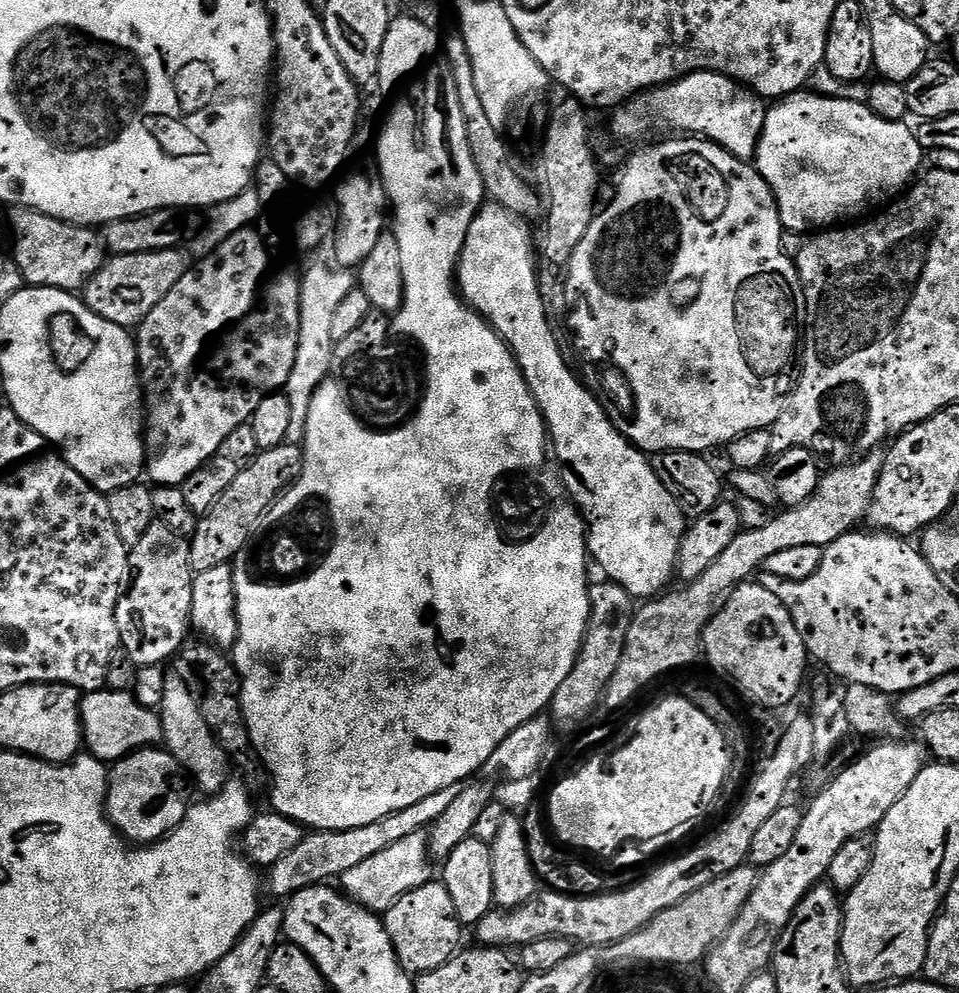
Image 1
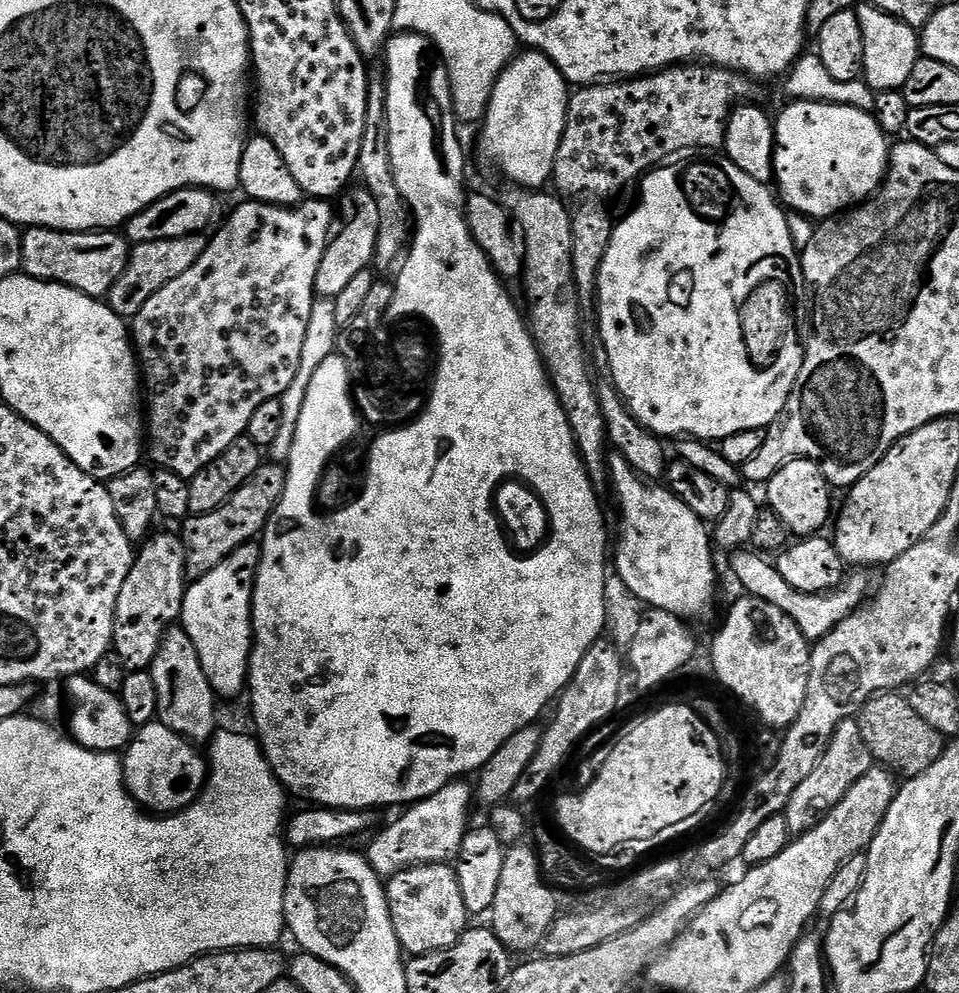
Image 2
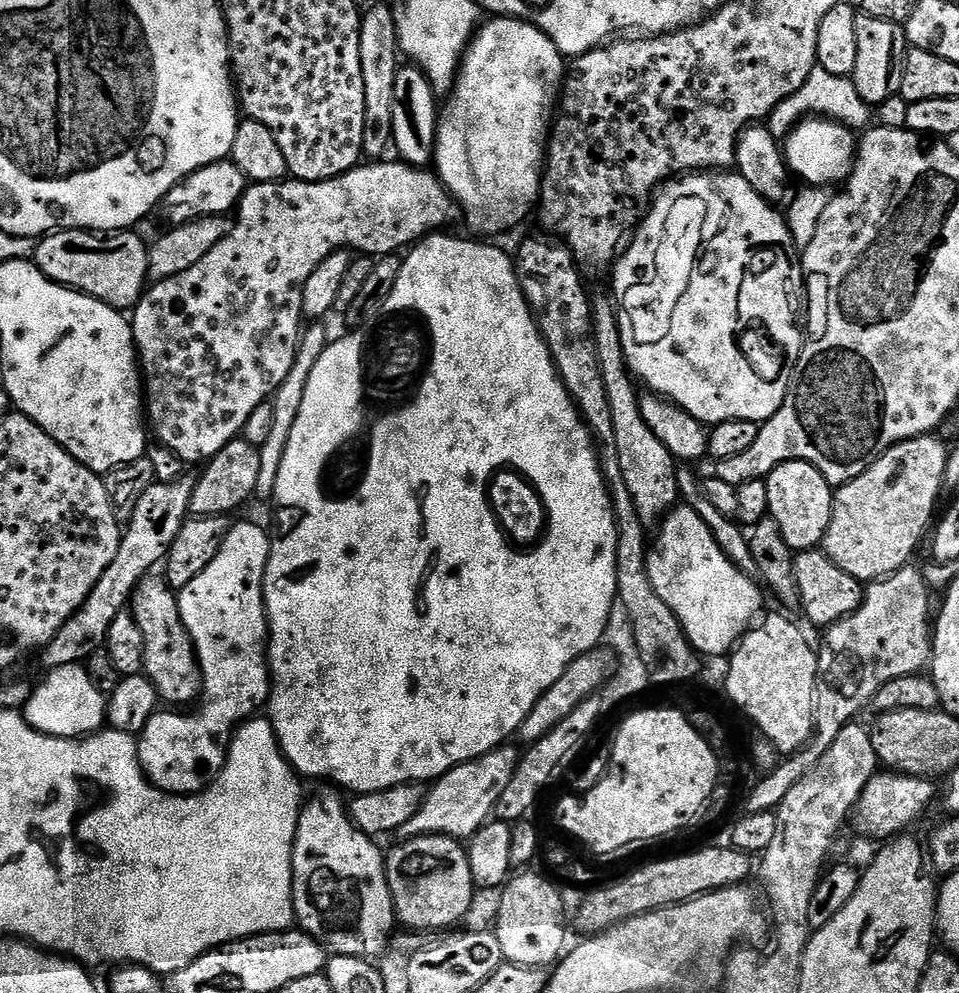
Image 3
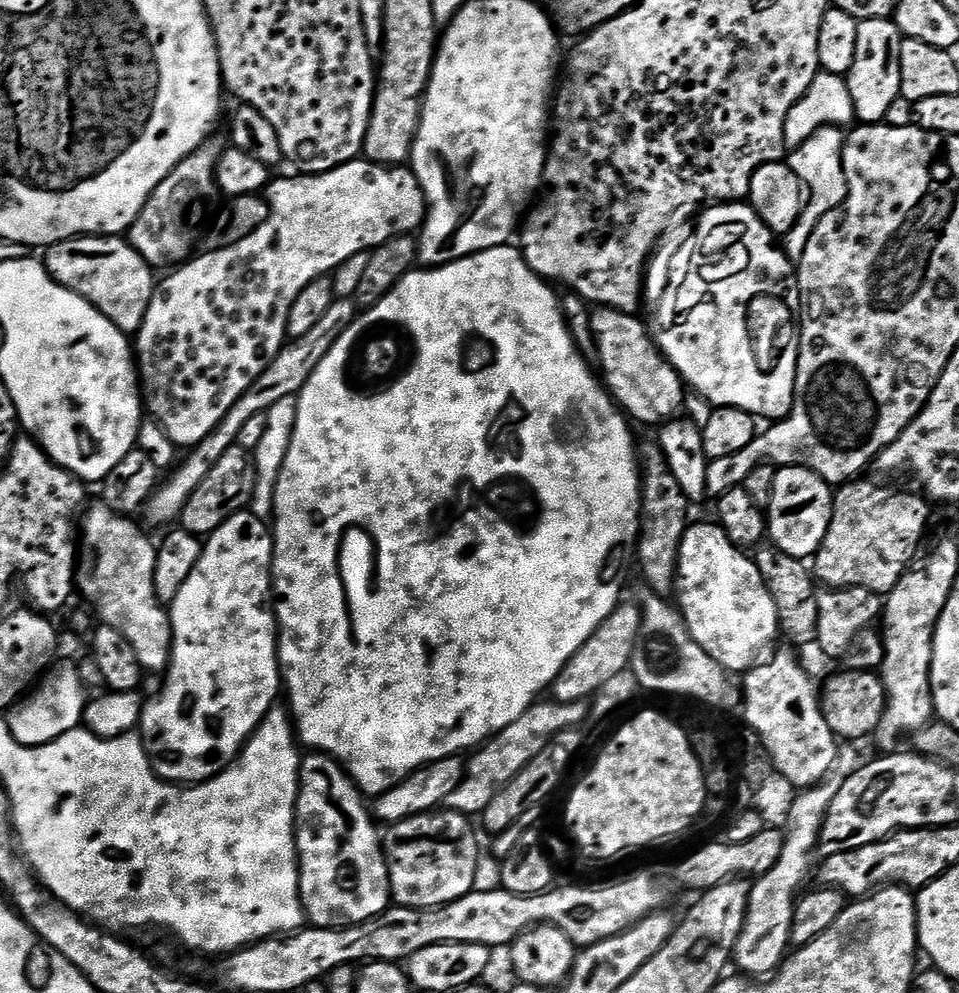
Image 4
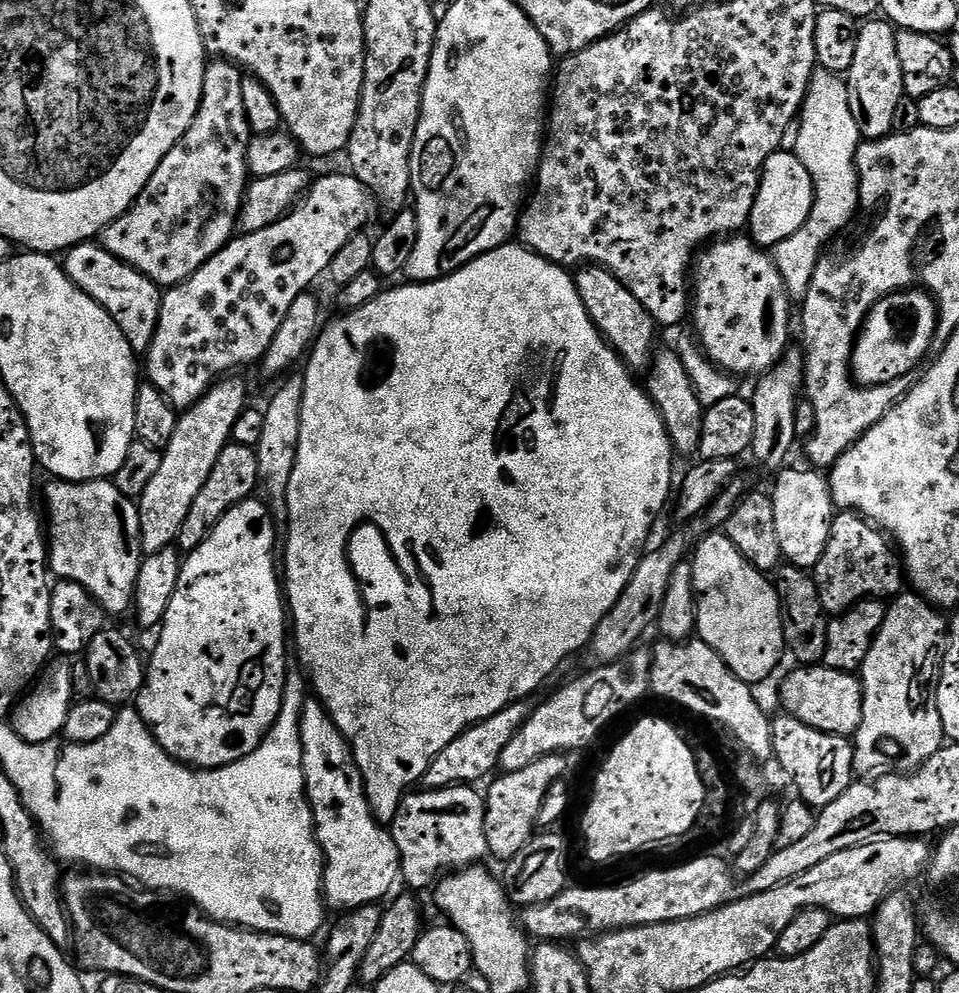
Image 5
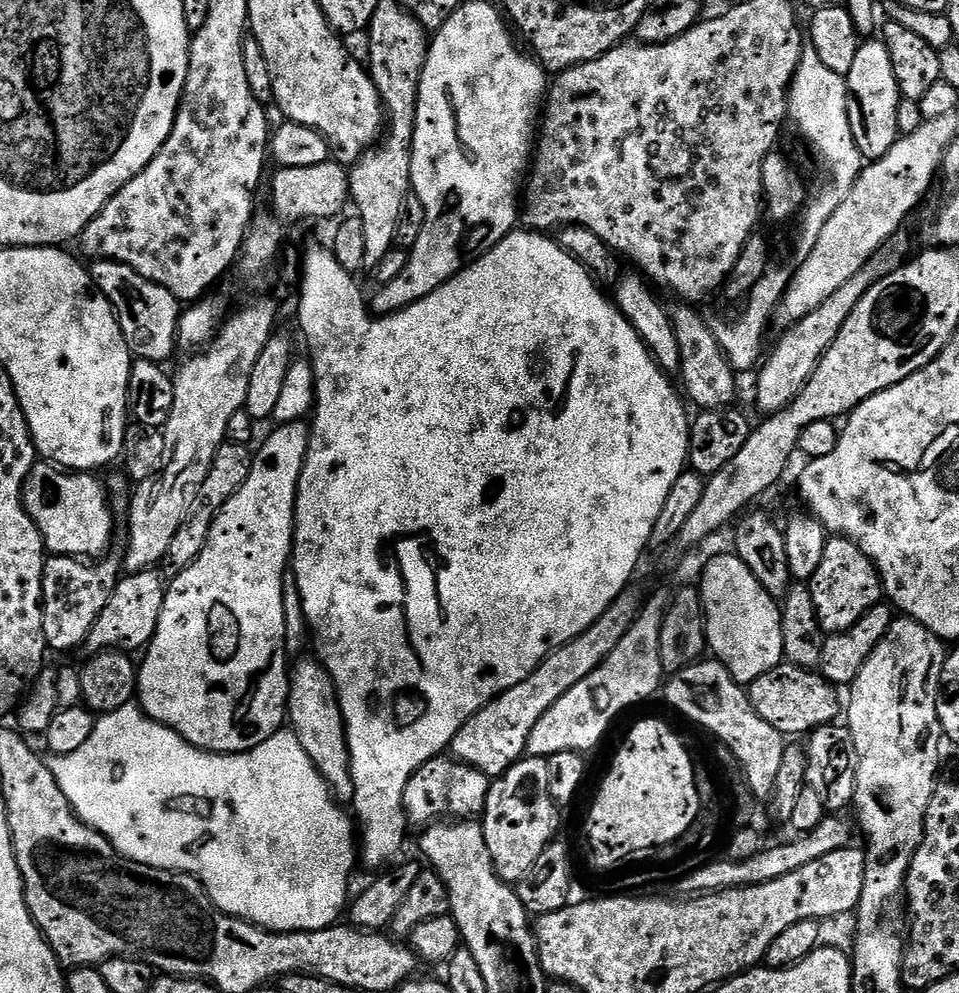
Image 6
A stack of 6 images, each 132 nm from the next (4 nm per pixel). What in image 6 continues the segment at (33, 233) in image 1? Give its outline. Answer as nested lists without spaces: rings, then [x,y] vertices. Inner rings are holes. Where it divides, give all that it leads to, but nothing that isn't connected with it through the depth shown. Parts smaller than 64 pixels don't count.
[[[96,260],[93,265],[90,268],[92,281],[116,311],[116,320],[120,323],[120,329],[133,357],[137,360],[149,360],[155,364],[168,362],[172,351],[177,351],[178,348],[181,301],[161,284],[142,278],[142,274],[116,260]]]

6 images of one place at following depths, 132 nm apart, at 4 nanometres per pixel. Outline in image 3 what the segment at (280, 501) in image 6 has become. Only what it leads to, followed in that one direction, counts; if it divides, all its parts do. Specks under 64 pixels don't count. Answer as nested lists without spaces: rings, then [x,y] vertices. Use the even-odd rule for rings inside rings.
[[[233,523],[229,527],[226,538],[222,542],[222,546],[218,550],[218,554],[214,554],[214,562],[210,562],[210,566],[206,566],[206,570],[202,570],[202,574],[198,574],[198,578],[194,578],[194,582],[190,582],[185,588],[179,589],[178,599],[180,601],[180,613],[182,614],[182,622],[188,631],[188,637],[192,639],[192,647],[196,650],[196,660],[200,663],[200,674],[202,677],[202,695],[199,697],[198,705],[200,709],[192,712],[189,716],[183,716],[180,710],[160,710],[155,716],[150,718],[150,722],[146,722],[146,726],[140,731],[136,741],[136,752],[140,756],[140,768],[147,776],[148,781],[156,788],[161,788],[163,792],[170,792],[173,796],[192,796],[195,792],[202,792],[209,784],[215,780],[218,773],[224,769],[224,763],[228,757],[228,745],[232,742],[234,729],[245,723],[249,718],[255,717],[256,712],[265,707],[268,702],[268,693],[270,691],[270,673],[268,671],[268,617],[264,610],[264,575],[266,574],[266,566],[268,565],[268,555],[272,553],[272,541],[270,532],[263,528],[260,524],[236,524]]]

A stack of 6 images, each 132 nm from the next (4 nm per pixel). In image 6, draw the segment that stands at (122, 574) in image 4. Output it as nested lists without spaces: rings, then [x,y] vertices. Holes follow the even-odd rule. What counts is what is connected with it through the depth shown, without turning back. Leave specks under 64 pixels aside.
[[[37,462],[36,465],[30,470],[30,474],[24,483],[24,509],[30,514],[30,518],[34,522],[34,526],[38,526],[38,530],[44,539],[44,547],[49,553],[57,556],[75,556],[77,558],[100,558],[103,557],[105,553],[109,551],[109,549],[111,549],[108,547],[110,547],[112,544],[112,519],[114,519],[114,513],[105,485],[101,483],[101,481],[99,484],[94,477],[95,475],[92,474],[65,470],[51,462]]]

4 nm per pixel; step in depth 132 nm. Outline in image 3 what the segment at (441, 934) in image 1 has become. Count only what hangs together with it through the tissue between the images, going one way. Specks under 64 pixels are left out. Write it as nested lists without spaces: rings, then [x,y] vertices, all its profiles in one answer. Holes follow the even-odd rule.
[[[415,836],[387,853],[386,871],[397,921],[416,934],[452,928],[472,908],[474,877],[465,845],[450,836]]]

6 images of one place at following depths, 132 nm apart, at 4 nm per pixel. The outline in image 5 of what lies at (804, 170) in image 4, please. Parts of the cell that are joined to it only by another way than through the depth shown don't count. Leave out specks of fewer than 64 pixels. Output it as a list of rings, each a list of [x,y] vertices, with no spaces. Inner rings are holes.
[[[823,70],[812,73],[808,93],[804,95],[804,104],[798,113],[798,123],[800,129],[795,153],[802,166],[810,170],[816,197],[810,218],[802,222],[802,230],[778,242],[770,252],[772,261],[778,266],[778,274],[782,274],[787,299],[792,302],[804,301],[814,278],[814,270],[825,255],[824,247],[862,208],[860,179],[856,173],[856,151],[860,148],[862,137],[858,122],[854,122],[854,114],[850,110],[848,85],[837,73]]]

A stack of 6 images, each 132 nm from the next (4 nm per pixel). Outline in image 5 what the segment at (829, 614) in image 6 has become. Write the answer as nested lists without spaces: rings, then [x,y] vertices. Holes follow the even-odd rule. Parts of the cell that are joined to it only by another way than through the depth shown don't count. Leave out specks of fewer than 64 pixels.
[[[840,510],[833,515],[826,550],[811,573],[818,586],[818,598],[822,598],[829,614],[850,610],[863,600],[895,598],[902,592],[902,560],[893,541],[855,510]]]

